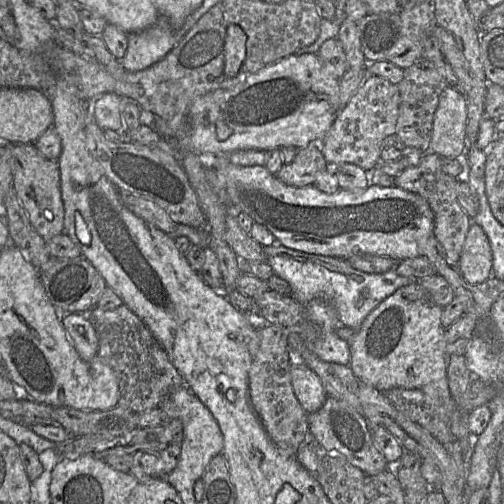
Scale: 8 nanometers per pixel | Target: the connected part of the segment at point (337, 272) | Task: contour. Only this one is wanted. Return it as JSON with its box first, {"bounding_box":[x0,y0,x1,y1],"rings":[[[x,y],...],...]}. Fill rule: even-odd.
{"bounding_box":[262,245,454,331],"rings":[[[280,245],[262,247],[266,263],[272,268],[274,275],[284,279],[291,288],[291,296],[302,305],[311,300],[324,300],[332,305],[338,314],[339,325],[356,331],[368,316],[383,300],[392,295],[397,289],[410,283],[417,283],[426,292],[428,299],[440,306],[445,307],[454,296],[448,282],[440,275],[434,274],[429,277],[409,278],[399,276],[395,269],[385,273],[372,274],[352,268],[348,261],[336,257],[304,253]],[[353,276],[359,276],[362,281],[358,282]]]}

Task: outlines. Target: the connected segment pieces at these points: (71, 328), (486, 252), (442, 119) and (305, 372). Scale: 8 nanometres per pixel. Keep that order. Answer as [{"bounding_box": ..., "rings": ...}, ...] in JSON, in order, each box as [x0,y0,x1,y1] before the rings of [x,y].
[{"bounding_box":[61,313,97,361],"rings":[[[66,313],[61,322],[82,360],[91,361],[97,356],[97,334],[85,313]]]},{"bounding_box":[458,219,492,285],"rings":[[[472,219],[460,254],[458,270],[471,285],[480,284],[492,276],[492,252],[488,238]]]},{"bounding_box":[428,86,466,157],"rings":[[[446,86],[439,95],[428,150],[441,157],[465,156],[466,100],[455,88]]]},{"bounding_box":[290,364,328,411],"rings":[[[304,364],[290,365],[290,375],[294,394],[304,411],[318,411],[328,397],[321,379]]]}]

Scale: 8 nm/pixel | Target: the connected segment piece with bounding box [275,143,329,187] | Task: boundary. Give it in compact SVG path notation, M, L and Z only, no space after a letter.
M310 143L298 150L289 164L281 166L275 174L283 183L294 187L313 185L319 173L329 169L319 143Z

